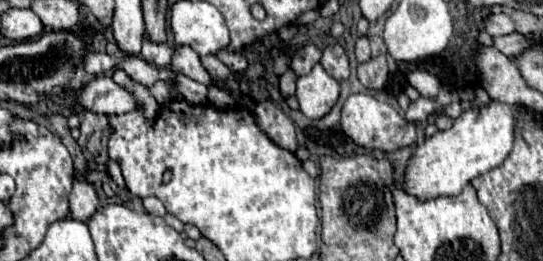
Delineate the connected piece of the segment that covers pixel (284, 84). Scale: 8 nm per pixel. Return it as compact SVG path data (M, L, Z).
M287 70L281 78L279 78L279 90L283 98L289 98L295 94L295 74L293 70Z

